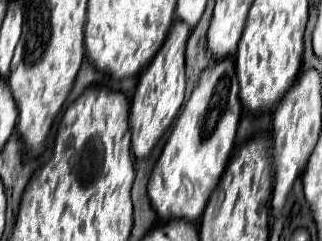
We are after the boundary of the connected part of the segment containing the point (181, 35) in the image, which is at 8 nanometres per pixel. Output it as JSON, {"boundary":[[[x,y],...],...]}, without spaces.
{"boundary":[[[176,21],[156,53],[156,57],[150,61],[150,65],[142,71],[138,79],[138,87],[132,99],[132,111],[130,111],[130,131],[132,131],[132,153],[136,159],[148,157],[156,141],[164,135],[164,131],[170,127],[172,119],[178,115],[180,105],[184,101],[184,51],[186,41],[190,35],[190,27],[182,21]]]}

